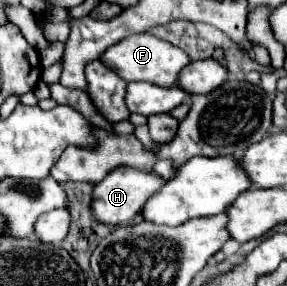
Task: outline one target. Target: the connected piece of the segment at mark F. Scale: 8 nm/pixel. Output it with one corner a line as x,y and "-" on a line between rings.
140,33
140,35
130,35
126,39
122,39
120,43
112,45
104,55
102,61
106,65
110,65
110,69
118,71
118,77
122,77
126,83
132,81
148,81
160,87
172,87
178,83
178,73
182,71
182,67
186,67
190,63
190,57
186,55
186,51
182,51
180,47
162,41
150,33

